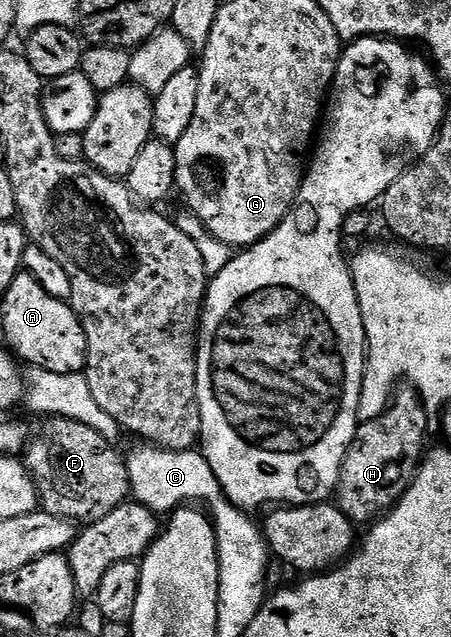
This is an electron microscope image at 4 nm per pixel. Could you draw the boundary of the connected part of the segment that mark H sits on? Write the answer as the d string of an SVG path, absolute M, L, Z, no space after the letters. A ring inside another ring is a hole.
M404 384L393 393L389 406L384 409L382 416L361 421L356 427L356 435L350 444L350 448L344 457L344 463L340 469L340 479L336 485L334 495L335 505L354 524L371 524L381 516L388 513L399 502L402 495L410 488L412 479L416 477L417 470L422 465L425 457L424 433L428 430L430 419L424 410L424 401L415 386Z

